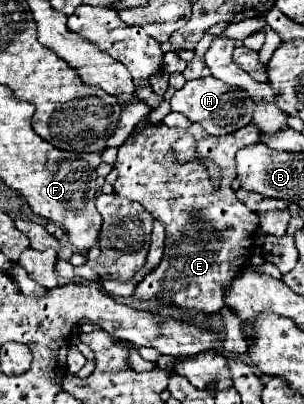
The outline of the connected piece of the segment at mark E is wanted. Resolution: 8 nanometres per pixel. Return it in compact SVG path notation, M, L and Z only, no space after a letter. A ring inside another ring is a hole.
M146 120L146 124L140 128L140 132L136 132L134 136L130 136L118 150L118 158L114 162L114 168L118 170L118 180L114 184L114 192L118 192L120 196L128 198L128 200L136 200L140 202L144 208L158 222L164 224L166 228L166 248L164 248L164 258L160 262L158 268L154 268L138 286L134 296L136 298L146 298L146 300L162 300L166 304L172 304L176 308L182 310L196 310L196 312L206 312L206 314L216 314L222 306L224 306L224 288L232 282L232 278L248 264L250 260L250 250L252 250L252 236L258 228L258 216L254 212L250 212L232 192L230 182L236 178L236 166L234 166L234 156L240 148L250 146L254 142L260 140L260 132L254 124L248 124L246 128L240 128L232 134L226 136L210 136L206 134L206 130L198 124L192 124L190 128L182 130L182 128L168 128L162 122L152 124L150 120ZM186 132L190 132L192 136L200 136L198 138L198 154L214 160L218 166L222 166L222 188L214 190L208 178L208 172L204 166L196 164L196 162L188 162L188 164L176 164L174 160L174 152L172 152L172 144L184 136Z

